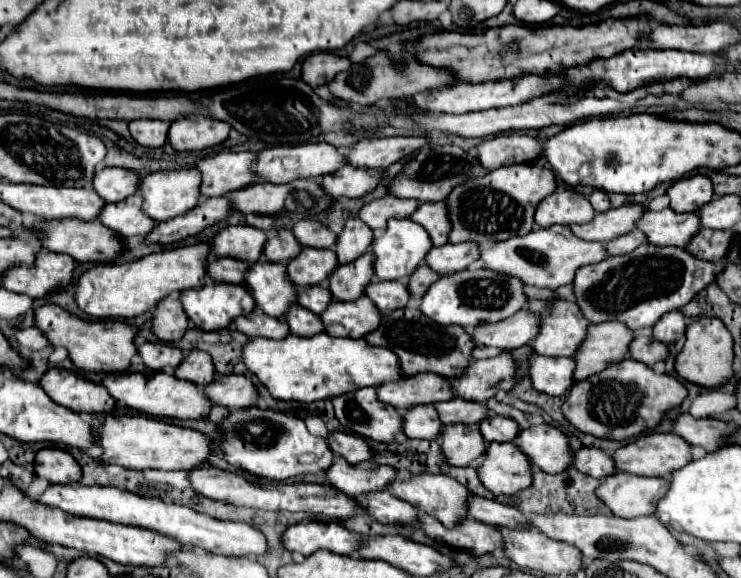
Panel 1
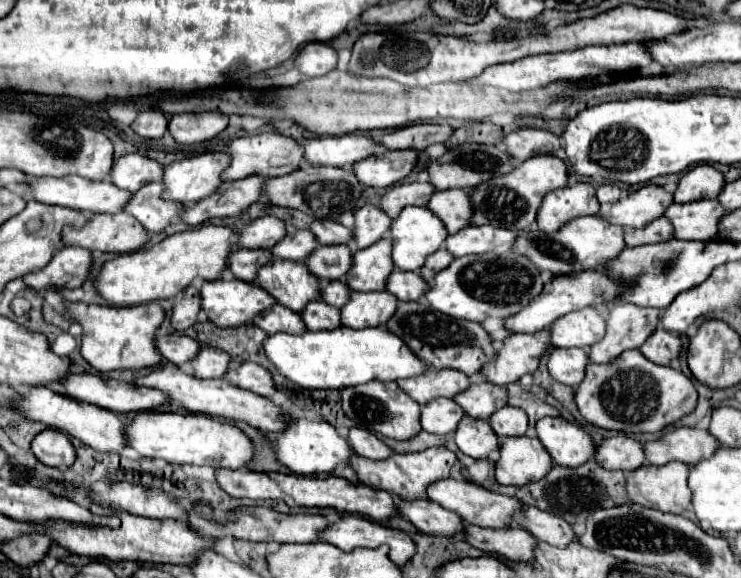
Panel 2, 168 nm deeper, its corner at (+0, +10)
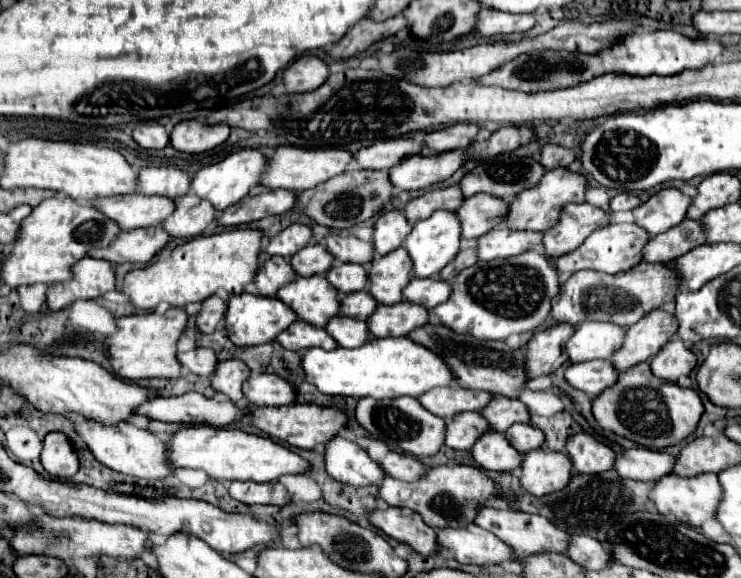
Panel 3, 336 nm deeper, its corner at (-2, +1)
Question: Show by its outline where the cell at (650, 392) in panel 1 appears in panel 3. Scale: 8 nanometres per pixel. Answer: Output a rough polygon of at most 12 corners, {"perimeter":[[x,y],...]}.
{"perimeter":[[648,363],[594,399],[604,429],[664,449],[696,431],[694,389]]}

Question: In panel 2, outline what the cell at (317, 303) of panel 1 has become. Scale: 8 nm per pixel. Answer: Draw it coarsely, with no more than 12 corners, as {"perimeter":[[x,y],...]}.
{"perimeter":[[344,280],[322,282],[320,298],[340,308],[350,290]]}

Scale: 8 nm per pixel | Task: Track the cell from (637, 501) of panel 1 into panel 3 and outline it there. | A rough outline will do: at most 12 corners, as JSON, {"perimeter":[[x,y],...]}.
{"perimeter":[[716,473],[654,483],[662,515],[700,527],[716,517],[722,487]]}

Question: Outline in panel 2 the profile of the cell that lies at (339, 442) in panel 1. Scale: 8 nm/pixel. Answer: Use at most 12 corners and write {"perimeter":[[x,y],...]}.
{"perimeter":[[350,428],[346,440],[364,458],[382,460],[392,450],[376,434]]}

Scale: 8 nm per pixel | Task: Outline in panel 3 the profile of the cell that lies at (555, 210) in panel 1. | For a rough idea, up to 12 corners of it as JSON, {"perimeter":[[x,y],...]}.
{"perimeter":[[590,203],[564,207],[544,231],[548,259],[558,259],[610,223]]}

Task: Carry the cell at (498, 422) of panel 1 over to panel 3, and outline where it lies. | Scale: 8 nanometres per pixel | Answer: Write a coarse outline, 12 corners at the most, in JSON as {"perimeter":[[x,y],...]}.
{"perimeter":[[514,423],[506,439],[522,455],[542,447],[544,433],[526,423]]}

